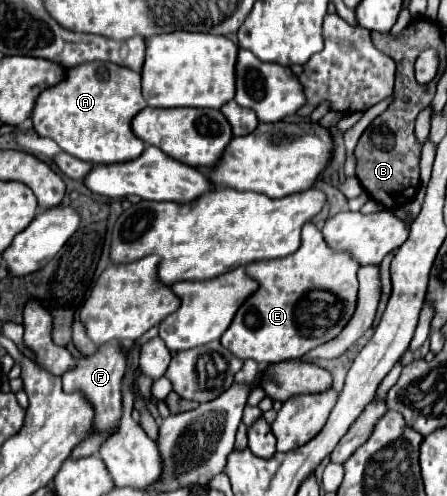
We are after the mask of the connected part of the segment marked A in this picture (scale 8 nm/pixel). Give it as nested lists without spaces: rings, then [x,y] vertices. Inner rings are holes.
[[[83,62],[65,72],[65,78],[43,90],[31,112],[39,136],[51,138],[67,154],[91,164],[115,164],[137,158],[145,144],[131,132],[131,120],[147,106],[141,94],[141,76],[113,62]]]

